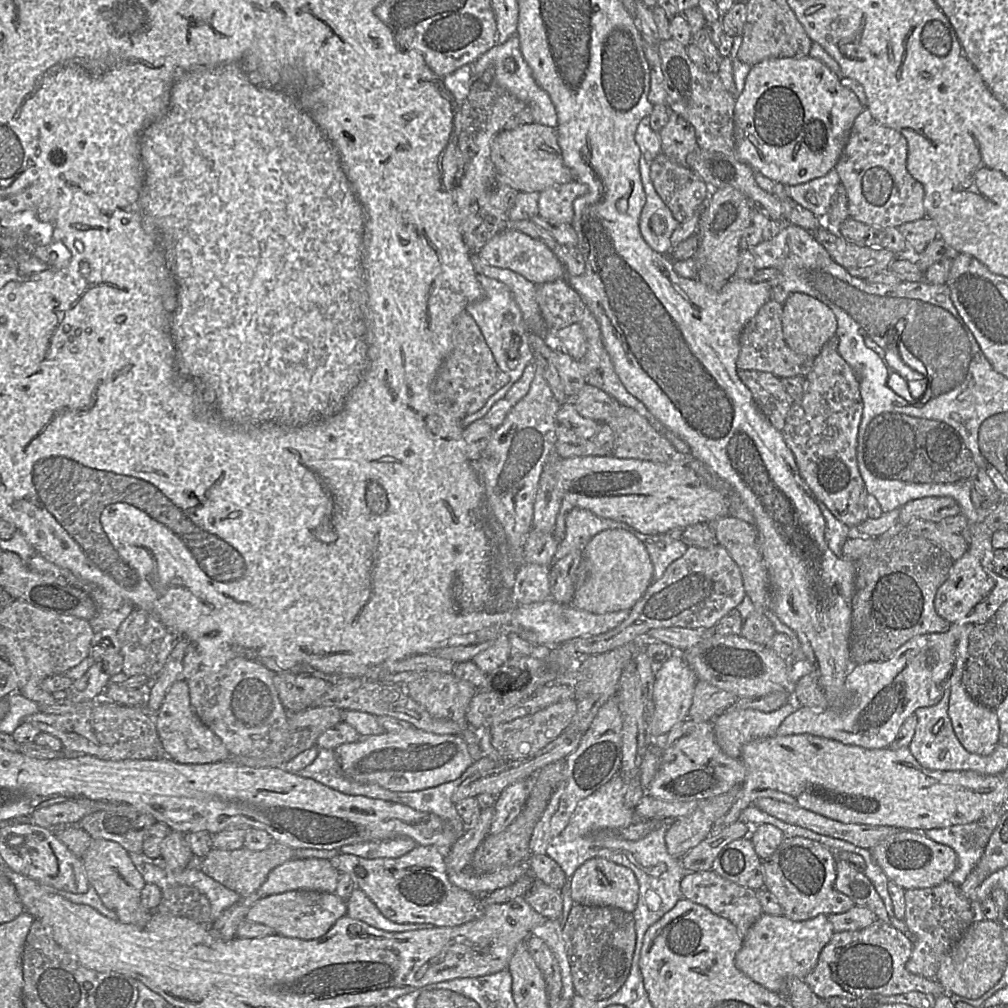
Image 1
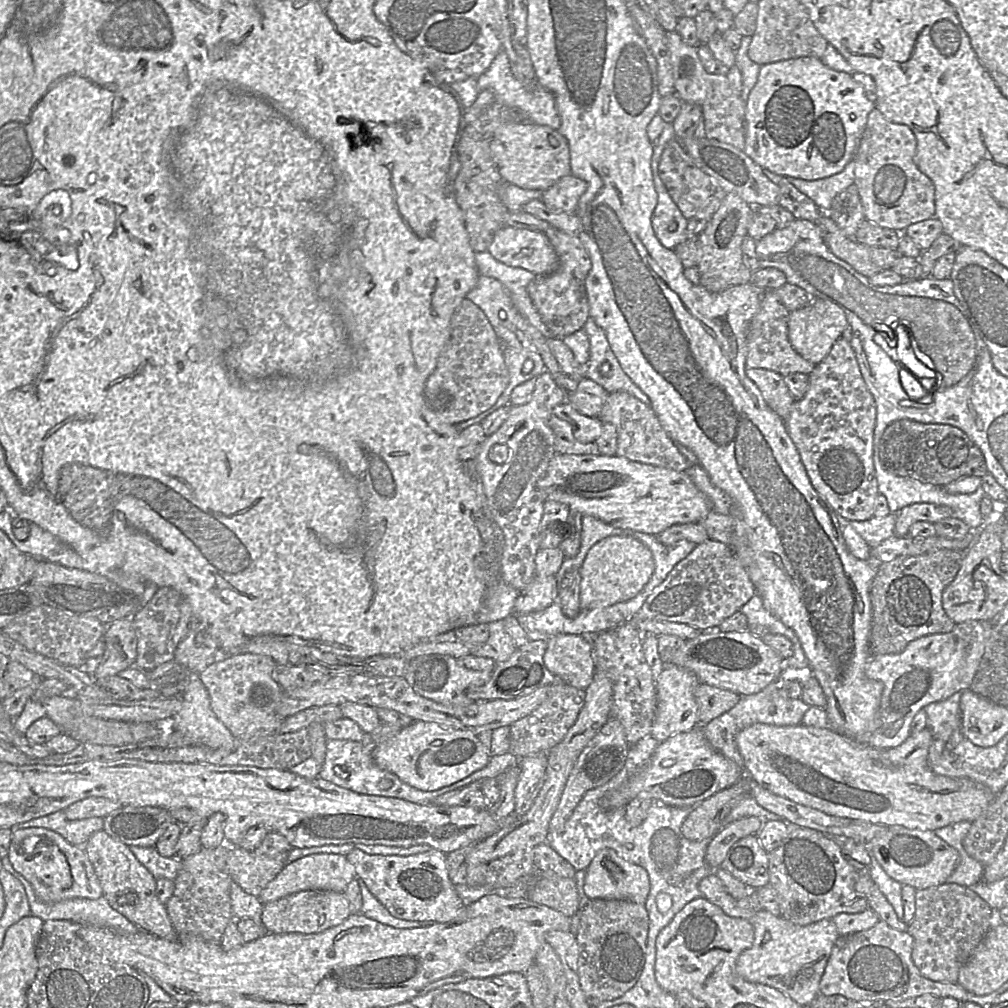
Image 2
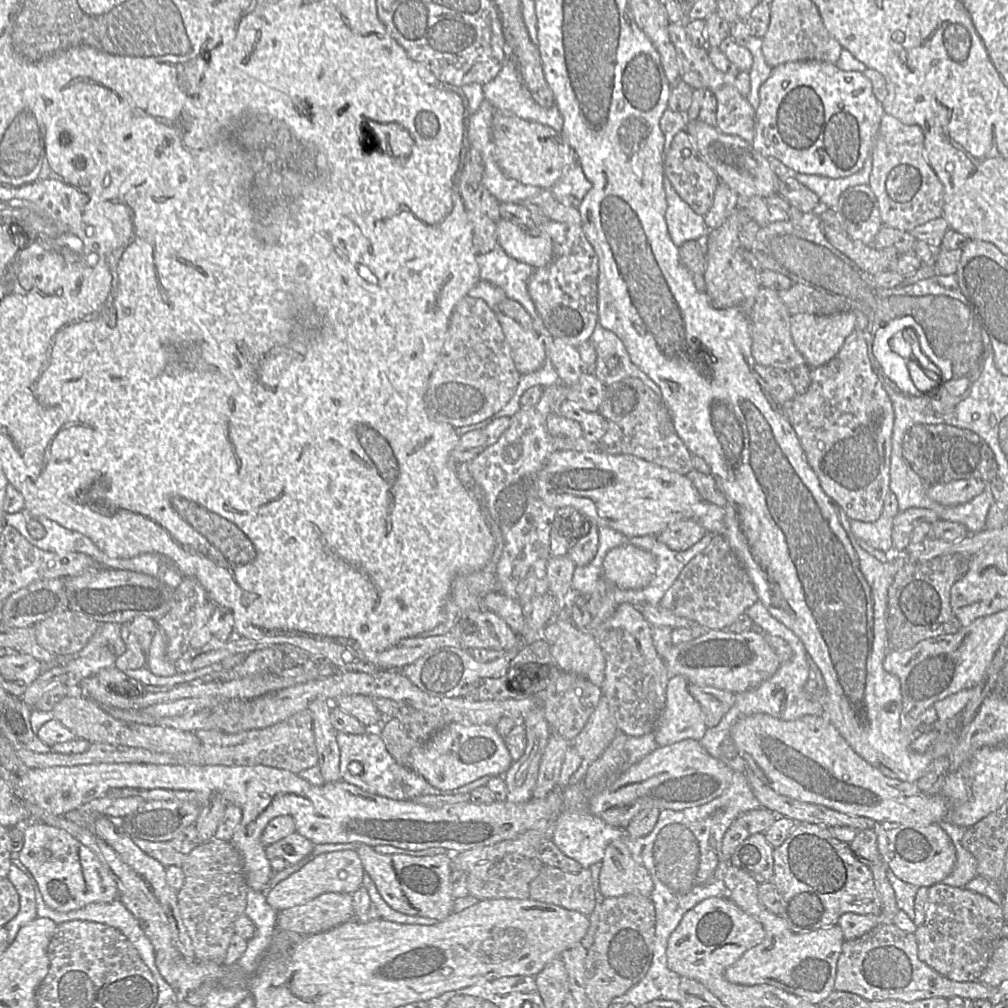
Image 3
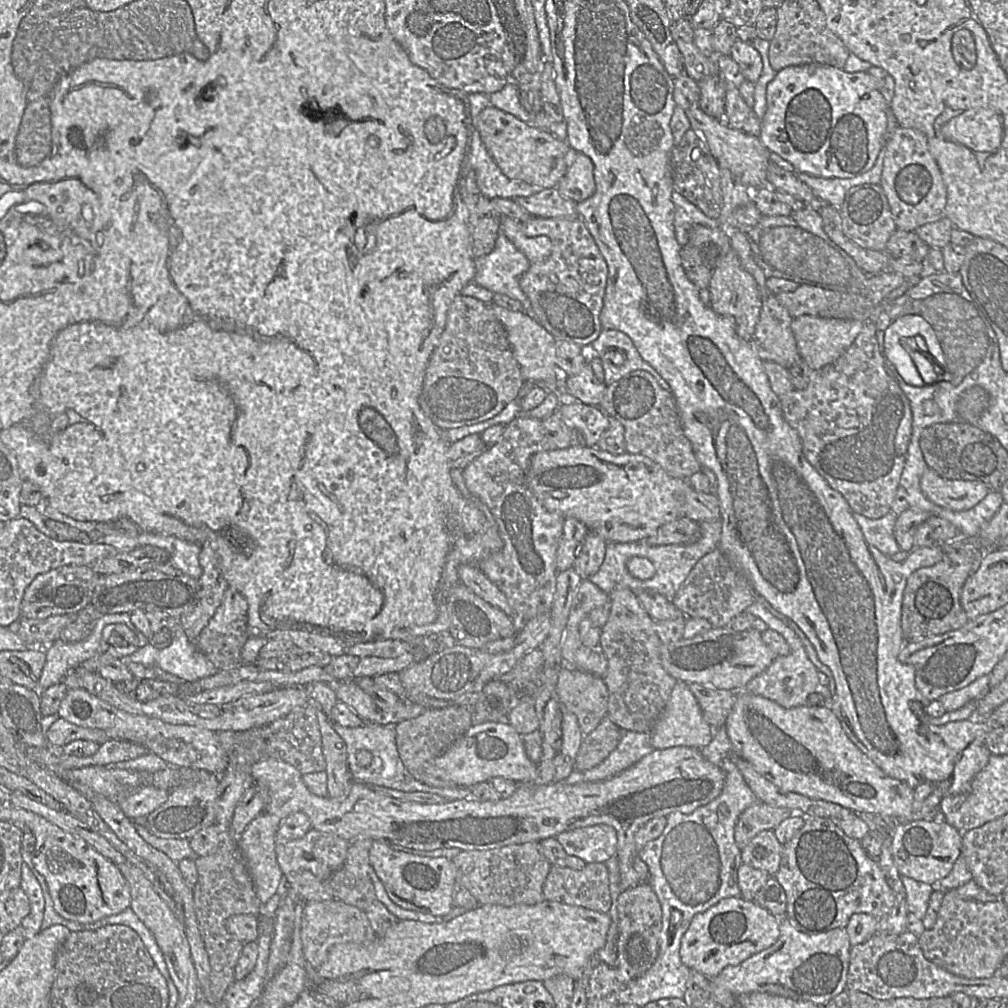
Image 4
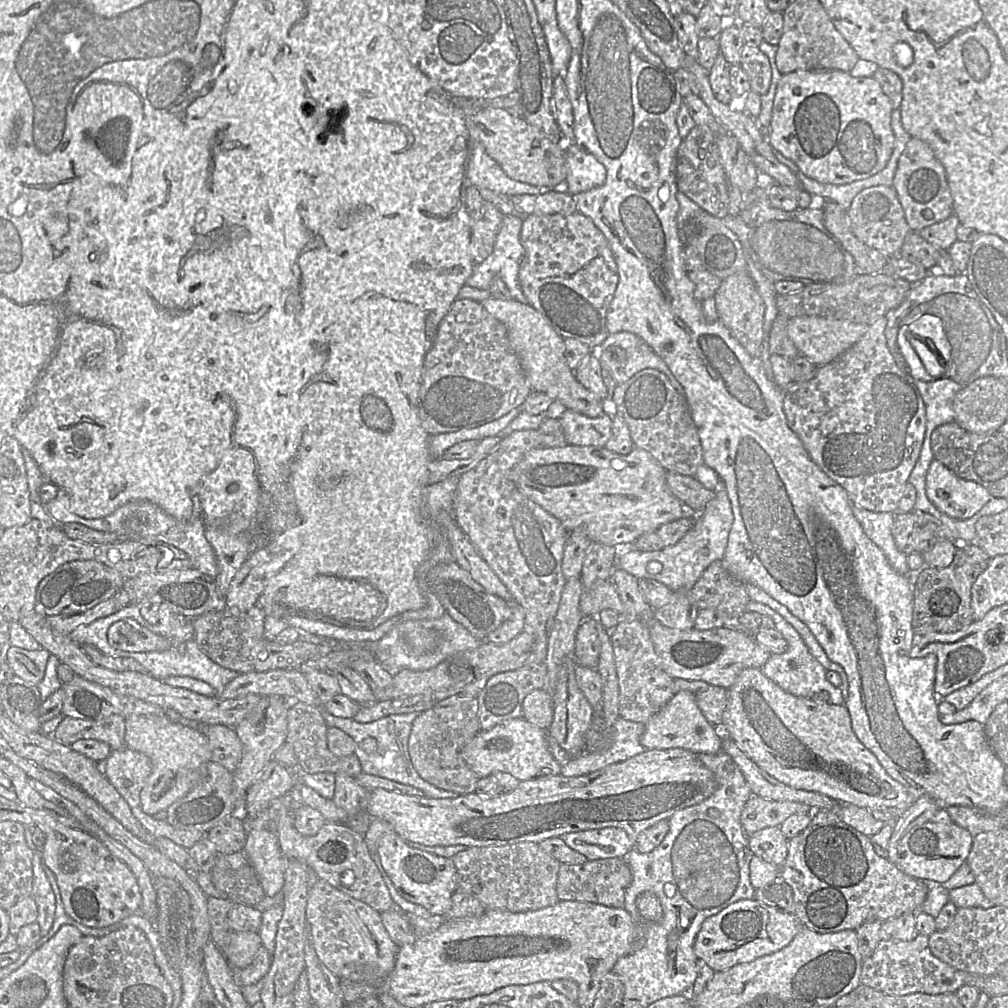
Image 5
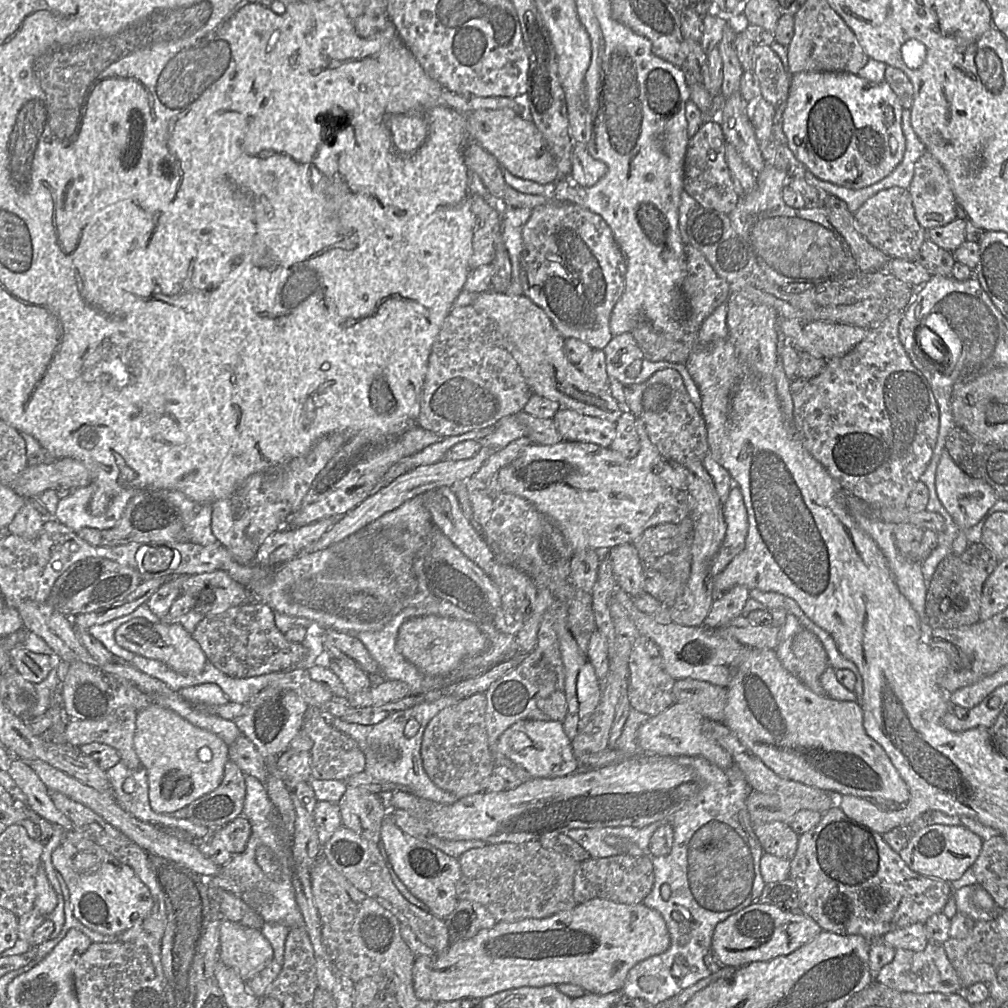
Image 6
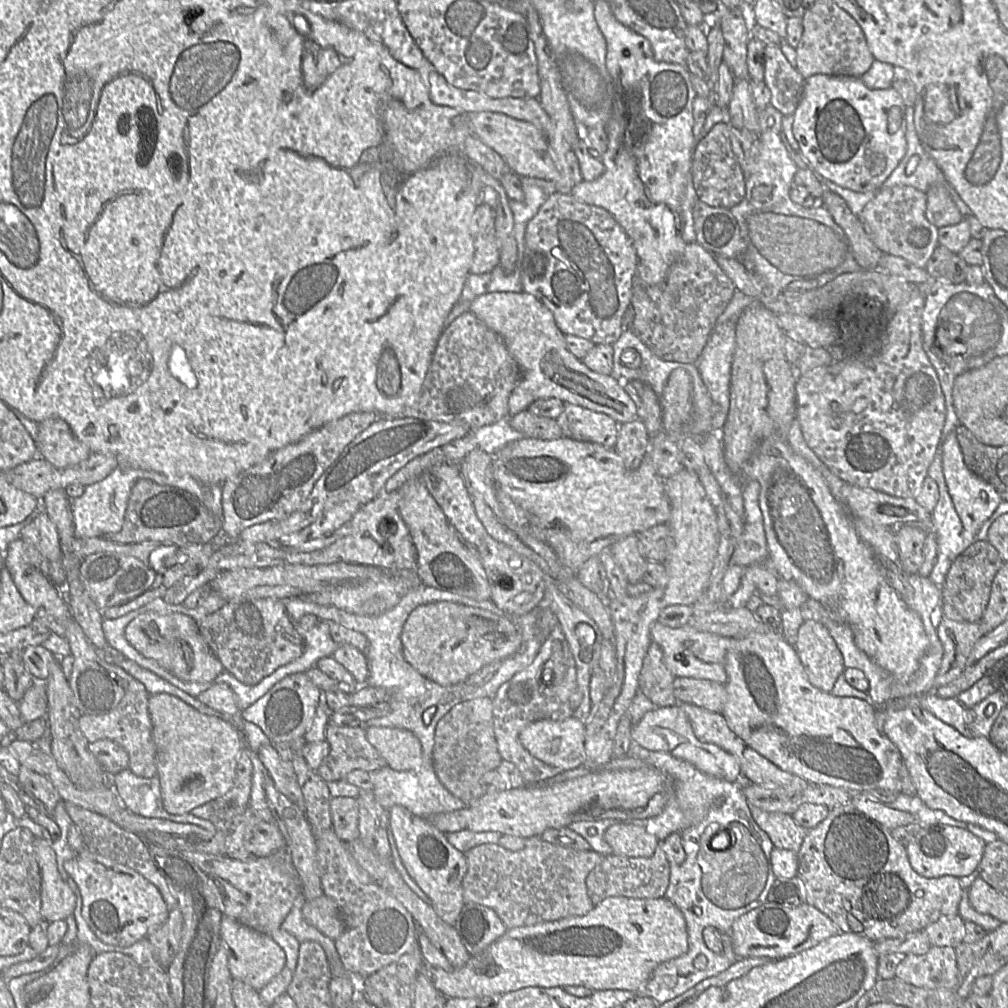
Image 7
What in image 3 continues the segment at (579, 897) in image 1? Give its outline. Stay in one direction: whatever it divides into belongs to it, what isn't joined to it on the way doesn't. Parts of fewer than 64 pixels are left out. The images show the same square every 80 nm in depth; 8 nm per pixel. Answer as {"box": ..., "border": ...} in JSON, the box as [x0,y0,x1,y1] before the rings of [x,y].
{"box":[599,840,653,898],"border":[[[622,840],[610,842],[599,866],[600,898],[641,895],[649,897],[653,882],[648,870],[638,864]]]}

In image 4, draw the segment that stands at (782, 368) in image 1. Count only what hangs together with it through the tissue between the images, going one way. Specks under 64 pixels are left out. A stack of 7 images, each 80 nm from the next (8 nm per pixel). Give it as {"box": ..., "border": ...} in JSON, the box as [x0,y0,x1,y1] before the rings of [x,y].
{"box":[752,294,801,369],"border":[[[769,294],[763,299],[752,343],[763,361],[773,361],[790,369],[801,360],[791,328],[793,317]]]}

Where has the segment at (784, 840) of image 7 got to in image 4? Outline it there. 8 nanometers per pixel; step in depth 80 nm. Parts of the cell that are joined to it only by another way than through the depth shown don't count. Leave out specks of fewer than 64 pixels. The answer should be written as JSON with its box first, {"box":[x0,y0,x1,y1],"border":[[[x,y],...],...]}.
{"box":[741,830,782,877],"border":[[[763,830],[741,849],[741,860],[773,877],[779,869],[782,848],[773,830]]]}

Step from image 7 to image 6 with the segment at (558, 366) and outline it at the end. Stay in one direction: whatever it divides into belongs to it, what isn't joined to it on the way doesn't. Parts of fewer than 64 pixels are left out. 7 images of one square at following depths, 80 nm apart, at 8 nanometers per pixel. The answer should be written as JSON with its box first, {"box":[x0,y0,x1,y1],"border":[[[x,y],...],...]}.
{"box":[472,290,625,423],"border":[[[489,290],[479,293],[472,305],[479,314],[496,323],[504,338],[504,346],[518,362],[525,381],[534,394],[556,401],[564,409],[616,423],[625,409],[613,398],[609,386],[599,387],[568,360],[564,350],[565,339],[546,313],[527,296]]]}

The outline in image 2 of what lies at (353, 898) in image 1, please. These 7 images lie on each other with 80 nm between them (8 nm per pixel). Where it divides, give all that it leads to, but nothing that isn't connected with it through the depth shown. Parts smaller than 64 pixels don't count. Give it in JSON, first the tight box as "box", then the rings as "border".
{"box":[359,881,435,929],"border":[[[359,881],[359,884],[362,895],[360,914],[365,917],[398,929],[424,928],[435,924],[433,921],[409,921],[392,916],[385,906],[369,891],[366,885],[361,881]]]}

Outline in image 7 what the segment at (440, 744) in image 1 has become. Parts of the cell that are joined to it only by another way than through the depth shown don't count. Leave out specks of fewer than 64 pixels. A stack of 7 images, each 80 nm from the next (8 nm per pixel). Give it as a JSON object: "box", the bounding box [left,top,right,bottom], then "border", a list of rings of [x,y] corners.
{"box":[519,717,586,771],"border":[[[574,717],[561,720],[541,719],[524,727],[519,740],[533,757],[562,771],[568,771],[585,763],[585,731],[586,725]]]}

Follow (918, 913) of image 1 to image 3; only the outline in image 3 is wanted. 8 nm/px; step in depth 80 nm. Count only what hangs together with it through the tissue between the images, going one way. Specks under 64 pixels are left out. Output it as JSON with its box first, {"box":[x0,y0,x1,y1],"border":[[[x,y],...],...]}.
{"box":[914,883,1003,981],"border":[[[937,883],[928,888],[924,922],[914,935],[918,958],[941,975],[957,981],[978,981],[1003,938],[1003,908],[989,898],[964,887]]]}

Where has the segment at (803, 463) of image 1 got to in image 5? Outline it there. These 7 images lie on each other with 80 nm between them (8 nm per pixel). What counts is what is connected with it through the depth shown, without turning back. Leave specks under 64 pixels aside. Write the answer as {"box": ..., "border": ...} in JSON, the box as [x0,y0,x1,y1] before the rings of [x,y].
{"box":[783,317,926,513],"border":[[[886,317],[875,320],[868,326],[866,334],[849,350],[843,353],[836,360],[822,366],[813,379],[804,383],[791,384],[791,387],[784,390],[783,409],[789,427],[798,435],[810,458],[827,474],[832,480],[842,486],[848,493],[851,504],[873,512],[896,513],[900,499],[903,496],[910,474],[915,467],[926,436],[926,406],[917,387],[917,380],[909,373],[908,367],[899,350],[893,353],[885,336],[887,325]]]}

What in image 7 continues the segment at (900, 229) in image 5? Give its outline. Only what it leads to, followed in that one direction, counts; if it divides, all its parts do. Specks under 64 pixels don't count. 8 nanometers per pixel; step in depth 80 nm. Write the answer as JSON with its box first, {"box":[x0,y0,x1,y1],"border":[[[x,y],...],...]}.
{"box":[858,185,939,268],"border":[[[898,185],[878,190],[858,217],[871,240],[883,254],[899,256],[916,267],[925,268],[933,251],[939,245],[939,228],[927,220],[926,204],[925,192],[911,186]]]}

